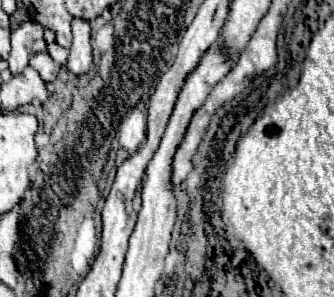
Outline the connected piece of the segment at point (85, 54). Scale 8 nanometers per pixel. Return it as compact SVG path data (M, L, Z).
M73 20L73 44L67 60L67 68L75 76L83 76L93 66L93 48L91 48L91 28L85 20Z

